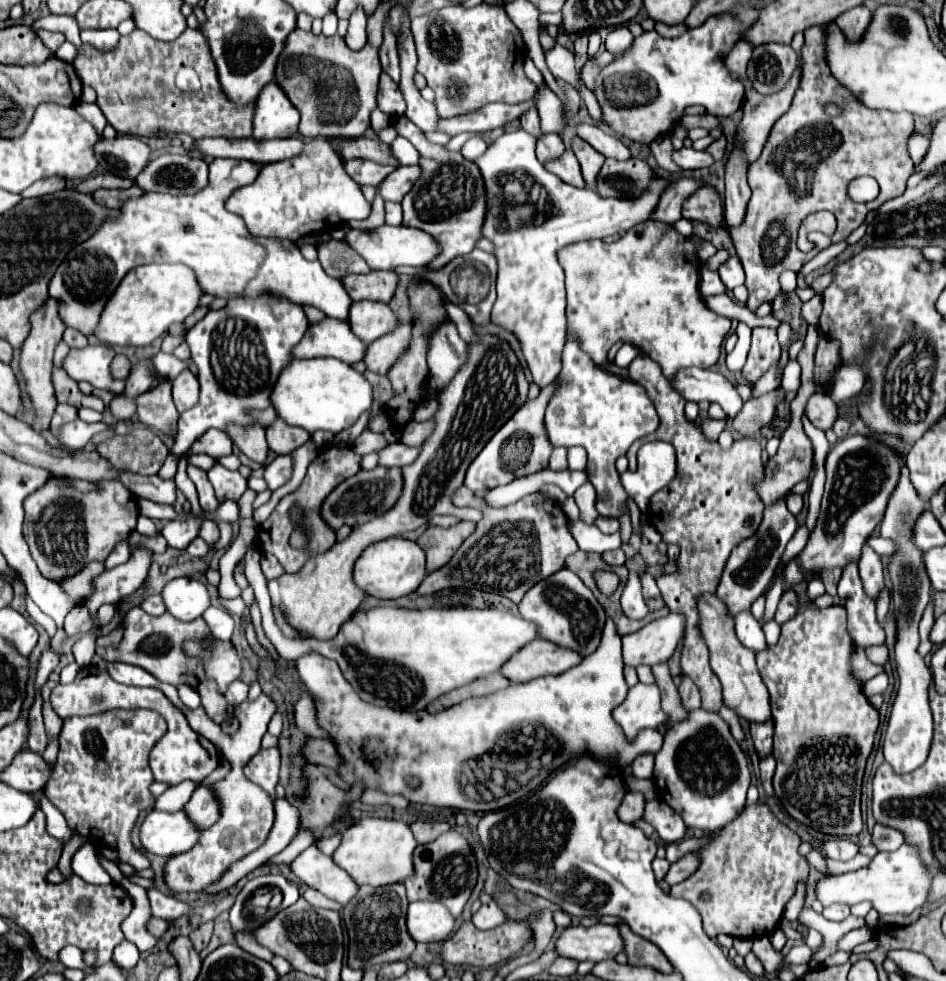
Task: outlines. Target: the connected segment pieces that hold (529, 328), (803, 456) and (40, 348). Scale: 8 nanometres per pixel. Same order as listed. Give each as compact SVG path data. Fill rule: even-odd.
M503 134L495 140L493 146L489 146L489 150L477 158L477 166L481 168L481 174L485 178L485 186L487 186L487 200L489 200L489 212L487 212L487 220L483 226L483 236L489 238L495 244L495 256L499 260L499 276L497 276L497 302L493 306L491 312L491 320L503 328L509 328L511 332L517 334L517 338L521 340L521 348L523 348L523 356L529 364L529 370L533 374L533 382L539 384L541 388L547 386L549 382L553 382L559 376L561 370L561 350L565 344L565 336L567 336L567 318L565 318L565 274L561 270L561 264L557 262L557 252L573 242L581 242L581 240L593 240L593 238L605 238L605 236L613 236L613 234L625 234L629 228L637 226L639 222L645 222L645 218L653 212L653 208L657 206L657 200L665 188L665 184L661 184L661 180L653 182L651 190L647 190L641 198L637 200L617 200L617 198L603 198L597 192L589 190L589 188L575 188L565 184L561 178L557 178L555 174L551 174L549 170L545 170L545 166L537 160L535 156L535 142L537 136L533 134ZM515 172L525 172L527 176L531 176L541 188L547 190L549 196L549 204L551 208L547 208L547 212L543 214L541 222L531 224L529 220L517 220L517 224L509 222L507 212L507 204L503 200L503 184L499 184L501 176L511 176Z
M809 324L807 328L807 334L805 334L805 340L803 340L803 348L797 356L801 368L803 368L803 374L801 374L801 386L797 390L797 396L795 400L791 402L791 422L789 422L789 428L791 428L791 434L783 434L781 436L781 442L783 442L783 456L775 456L775 458L769 458L767 462L767 468L765 468L765 476L763 480L755 482L755 490L757 494L761 496L761 500L765 504L771 504L773 500L779 500L781 496L787 496L789 490L805 480L811 472L811 466L813 466L813 448L811 448L811 440L805 436L803 432L803 424L801 424L801 414L803 414L803 406L809 398L809 394L815 392L815 380L813 380L813 368L815 368L815 350L817 350L817 344L821 340L821 328L817 324Z
M49 298L45 302L43 308L35 310L31 316L31 332L27 336L27 340L23 342L23 350L19 356L19 368L25 380L25 390L27 396L31 400L33 412L35 412L35 420L31 422L31 428L37 432L49 430L51 418L55 414L55 406L57 406L57 398L55 398L55 388L53 388L53 380L51 380L51 372L53 372L53 352L57 348L57 344L61 342L63 336L63 322L57 316L57 302L53 298Z

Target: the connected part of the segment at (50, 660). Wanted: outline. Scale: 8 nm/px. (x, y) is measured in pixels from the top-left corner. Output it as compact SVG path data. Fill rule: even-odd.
M49 650L49 652L45 652L45 654L41 656L41 660L39 660L39 670L37 670L37 678L35 678L35 682L37 682L39 688L47 682L49 672L51 672L57 664L59 664L59 654L57 654L55 650Z

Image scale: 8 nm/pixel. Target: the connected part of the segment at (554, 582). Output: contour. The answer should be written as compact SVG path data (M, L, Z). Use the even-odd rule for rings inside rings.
M567 568L537 582L519 602L519 612L525 620L531 620L539 626L541 638L577 650L583 656L589 656L599 646L607 618L605 608L597 602L593 592L583 584L583 580L577 574L573 574Z

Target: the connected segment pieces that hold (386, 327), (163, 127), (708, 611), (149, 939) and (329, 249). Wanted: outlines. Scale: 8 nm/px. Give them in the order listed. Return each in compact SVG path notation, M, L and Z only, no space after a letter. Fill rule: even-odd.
M369 300L353 302L347 320L353 332L367 344L375 342L377 338L389 334L389 330L395 330L399 326L399 318L389 308L389 304Z
M187 28L173 42L161 42L143 30L133 30L121 36L119 44L111 50L97 50L91 44L81 44L77 62L81 62L79 58L83 60L81 82L97 92L97 106L119 134L149 138L159 138L161 134L189 134L195 140L251 136L255 106L239 110L229 104L219 86L207 40L197 28ZM183 66L197 70L201 80L199 92L181 92L175 86L175 74Z
M701 594L701 598L697 598L697 604L699 604L699 630L709 648L709 662L713 672L723 684L723 704L731 706L741 718L747 718L749 722L769 720L771 718L769 694L755 666L755 652L737 642L737 636L733 634L733 618L727 606L721 600L717 600L715 594Z
M99 856L99 860L101 860L101 864L107 868L107 872L111 874L111 878L115 878L115 882L117 882L119 886L123 886L123 888L129 892L129 896L133 898L133 904L135 904L135 906L133 906L133 912L131 912L131 914L123 920L123 924L121 924L125 938L127 938L129 942L133 942L141 952L147 952L147 950L155 948L159 940L147 930L147 922L151 920L147 890L141 888L141 886L137 886L137 884L133 884L127 876L123 876L123 872L121 872L111 860L101 858L101 856Z
M327 240L317 246L319 262L323 270L333 278L345 278L347 274L369 274L373 272L367 262L347 246L345 240Z

